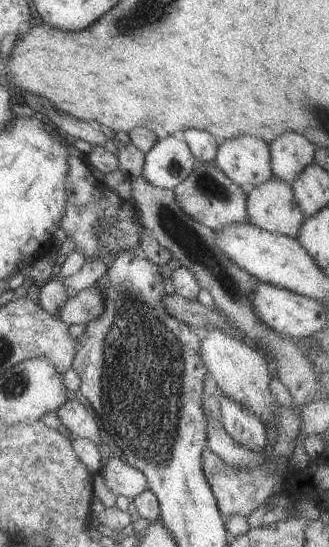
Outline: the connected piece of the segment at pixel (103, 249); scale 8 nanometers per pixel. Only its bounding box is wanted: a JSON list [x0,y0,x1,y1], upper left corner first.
[59,139,146,266]

